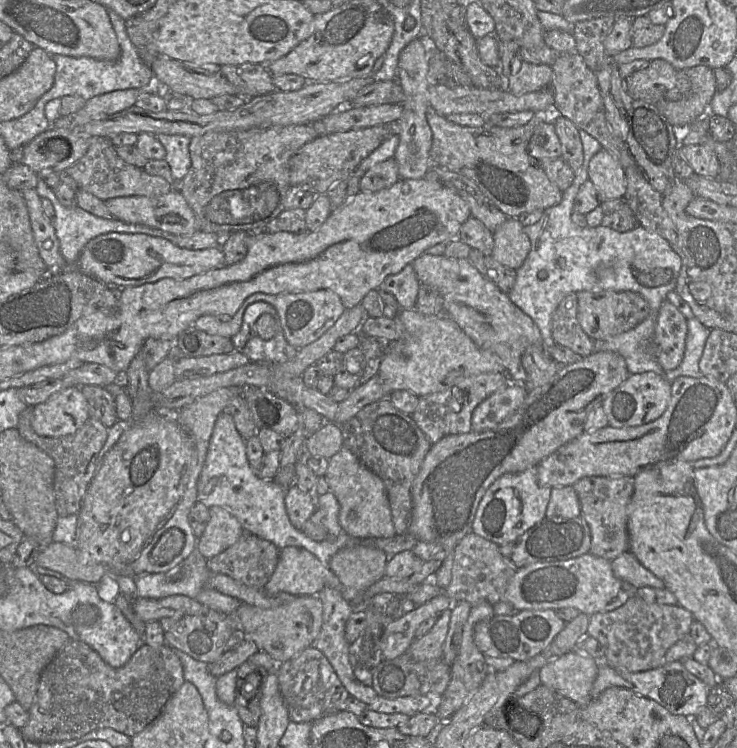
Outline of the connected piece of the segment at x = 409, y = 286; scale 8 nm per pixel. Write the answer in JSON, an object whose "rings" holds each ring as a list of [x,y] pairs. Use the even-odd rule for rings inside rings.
{"rings":[[[408,264],[399,273],[386,277],[380,288],[391,293],[401,309],[412,309],[416,304],[420,284],[412,264]]]}

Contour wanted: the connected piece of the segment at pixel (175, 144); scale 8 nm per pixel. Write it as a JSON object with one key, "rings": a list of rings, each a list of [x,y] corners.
{"rings":[[[159,134],[156,138],[166,150],[164,159],[168,162],[174,179],[181,181],[191,167],[191,157],[189,153],[191,137]]]}

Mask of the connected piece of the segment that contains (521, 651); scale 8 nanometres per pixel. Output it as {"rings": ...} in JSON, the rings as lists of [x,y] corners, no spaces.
{"rings":[[[552,609],[522,610],[514,615],[494,615],[475,625],[473,634],[474,643],[484,656],[511,658],[514,661],[526,661],[542,653],[564,626],[565,622]]]}

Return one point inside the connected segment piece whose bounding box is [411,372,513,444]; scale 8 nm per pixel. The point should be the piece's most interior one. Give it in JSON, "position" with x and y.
{"position":[448,412]}

